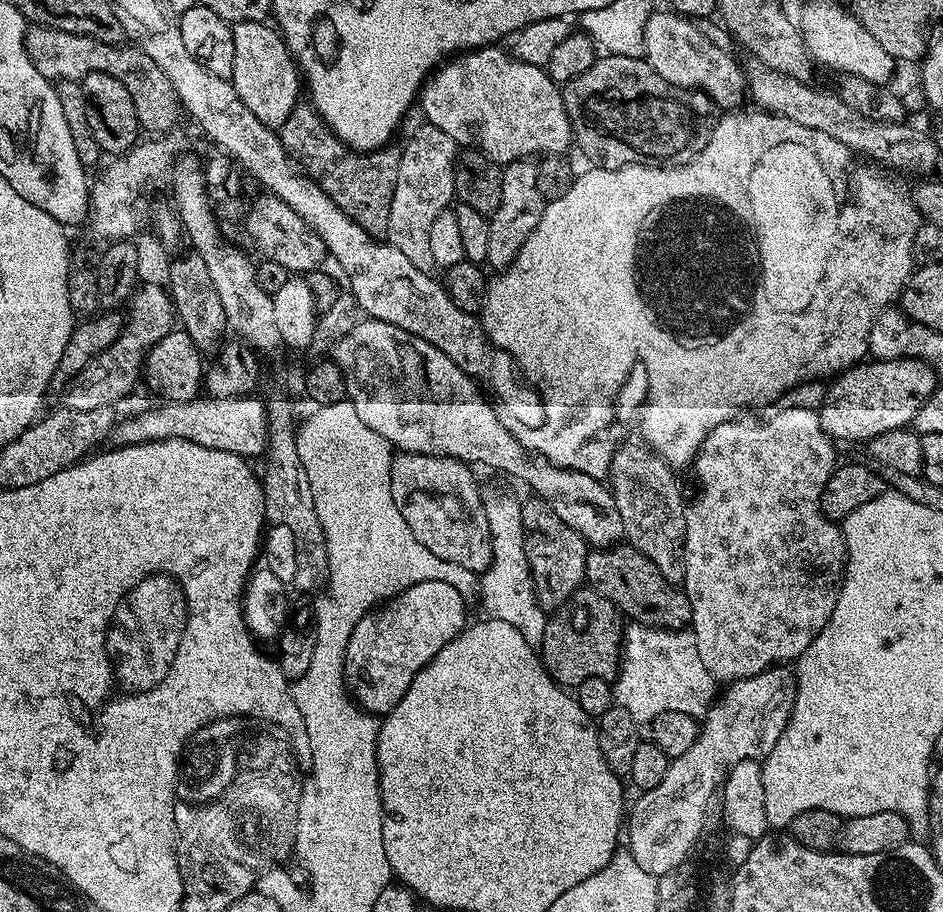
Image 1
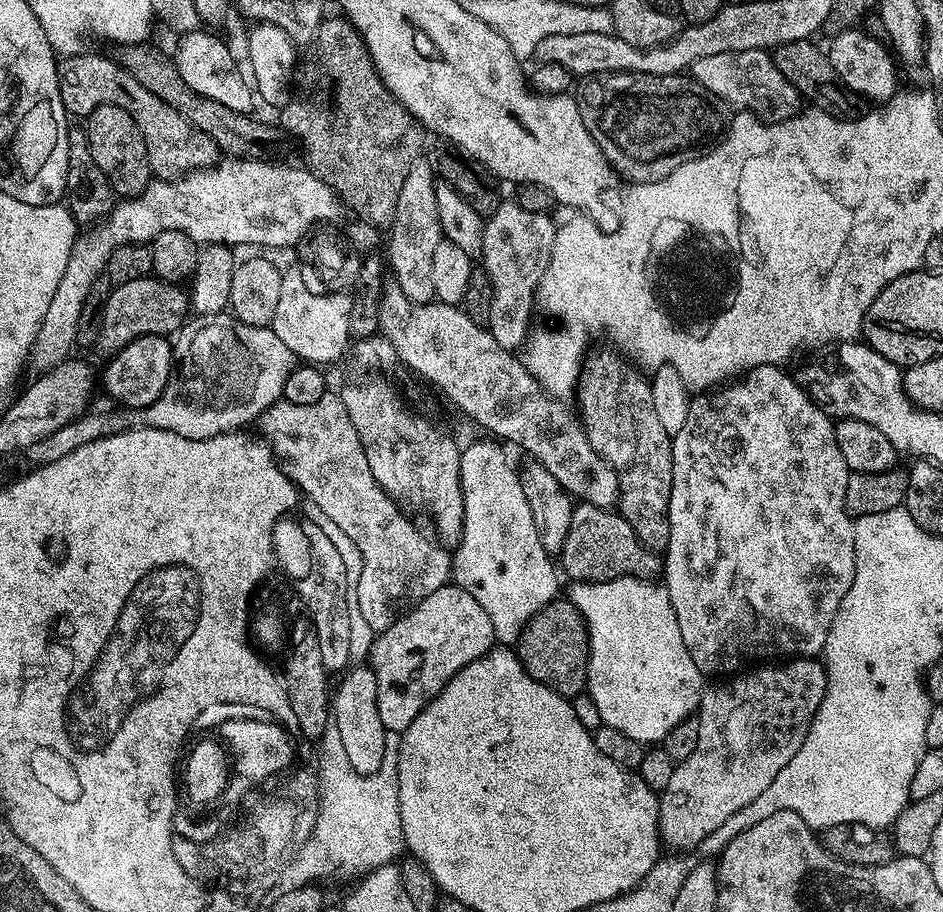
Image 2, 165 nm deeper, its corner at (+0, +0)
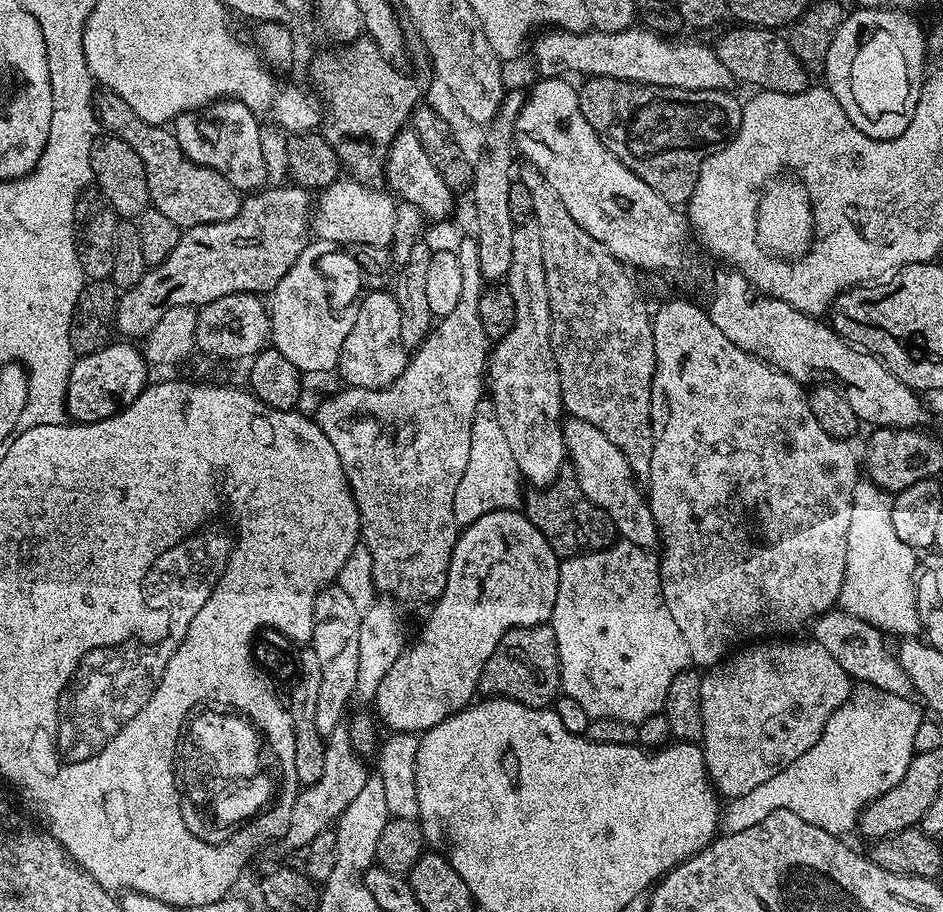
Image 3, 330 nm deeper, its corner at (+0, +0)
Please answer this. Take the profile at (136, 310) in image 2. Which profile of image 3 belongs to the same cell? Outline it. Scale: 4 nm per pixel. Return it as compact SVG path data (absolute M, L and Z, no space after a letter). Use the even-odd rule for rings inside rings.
M299 186L288 188L265 187L255 194L243 197L240 213L226 222L203 224L181 231L178 246L166 257L163 264L149 267L148 271L133 288L121 295L116 307L115 331L124 338L143 338L158 326L162 314L166 310L174 310L174 306L203 306L235 292L271 293L273 288L286 278L286 270L298 262L298 254L310 242L310 221L314 211L314 196L309 189Z

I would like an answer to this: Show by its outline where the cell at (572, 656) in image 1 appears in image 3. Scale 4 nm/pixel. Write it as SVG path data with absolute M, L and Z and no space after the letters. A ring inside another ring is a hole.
M551 623L535 624L529 628L512 628L494 646L494 654L486 658L486 666L482 666L482 674L478 685L485 697L507 696L509 700L517 700L531 708L546 708L555 701L560 687L560 659L556 649L556 639Z

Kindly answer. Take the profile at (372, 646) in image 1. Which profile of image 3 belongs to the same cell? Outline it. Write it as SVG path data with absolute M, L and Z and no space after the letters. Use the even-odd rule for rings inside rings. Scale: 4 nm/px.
M498 509L465 527L456 537L446 586L431 605L428 621L378 686L374 706L388 730L423 734L473 703L482 666L500 639L512 628L551 621L560 561L523 511Z

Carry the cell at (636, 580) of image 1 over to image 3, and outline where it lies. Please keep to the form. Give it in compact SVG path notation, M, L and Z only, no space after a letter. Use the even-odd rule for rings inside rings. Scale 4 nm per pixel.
M571 470L560 473L560 477L549 488L537 488L523 497L522 511L528 521L538 526L540 533L550 542L557 556L581 556L598 548L608 547L614 536L611 518L601 510L578 486L576 474Z

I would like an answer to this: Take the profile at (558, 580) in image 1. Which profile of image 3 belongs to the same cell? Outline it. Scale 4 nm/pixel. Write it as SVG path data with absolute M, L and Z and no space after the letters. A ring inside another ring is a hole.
M535 223L516 224L514 230L514 255L510 257L510 270L506 277L506 287L514 294L514 326L510 334L495 341L486 365L486 380L490 385L490 397L498 412L503 435L514 454L521 477L532 483L533 489L549 488L566 468L562 413L564 399L560 389L558 362L552 349L552 319L550 318L550 298L546 294L546 270L542 266L542 238L538 238Z

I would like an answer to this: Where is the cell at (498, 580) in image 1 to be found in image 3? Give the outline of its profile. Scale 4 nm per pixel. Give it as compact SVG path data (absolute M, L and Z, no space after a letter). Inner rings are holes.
M481 397L474 408L473 425L470 428L469 461L454 492L454 516L457 525L465 528L477 521L482 514L496 512L498 509L517 509L524 497L521 478L491 397Z

